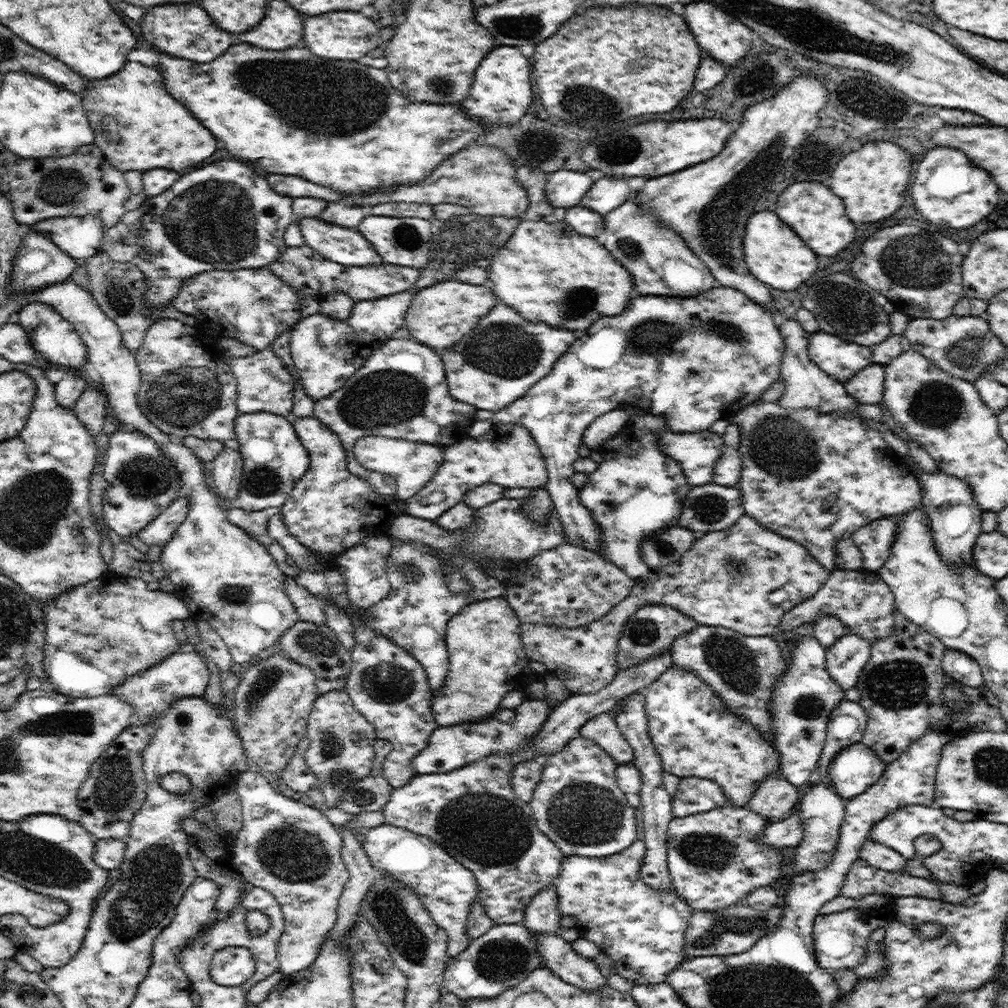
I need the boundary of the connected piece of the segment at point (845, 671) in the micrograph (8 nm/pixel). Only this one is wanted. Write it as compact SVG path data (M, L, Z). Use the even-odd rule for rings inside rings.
M849 632L836 640L826 651L826 668L844 690L856 686L860 672L870 660L871 648L869 640Z

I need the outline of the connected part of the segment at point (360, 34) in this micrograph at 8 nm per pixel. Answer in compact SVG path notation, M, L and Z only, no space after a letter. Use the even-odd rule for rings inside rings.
M343 10L306 18L304 20L304 40L308 42L306 46L318 56L357 61L362 56L375 51L379 43L384 40L384 35L379 26L370 20L370 17L366 18L360 11Z

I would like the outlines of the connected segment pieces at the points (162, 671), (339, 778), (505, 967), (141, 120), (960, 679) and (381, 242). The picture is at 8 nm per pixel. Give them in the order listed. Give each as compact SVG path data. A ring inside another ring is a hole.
M191 643L180 644L180 646L163 658L162 662L151 666L148 670L140 670L131 674L113 692L122 697L133 706L133 716L138 716L140 725L145 725L154 717L161 717L161 714L178 699L184 697L202 697L205 694L208 684L209 670L204 657Z
M343 689L320 694L314 701L307 720L306 737L310 746L304 758L316 775L318 788L327 807L336 807L344 792L357 780L371 774L374 743L377 741L374 725L358 712L349 694Z
M523 924L493 925L486 934L472 941L466 950L449 959L443 974L441 992L451 992L461 1001L492 998L516 986L538 967L544 967L533 933Z
M126 61L124 66L108 78L87 79L87 89L83 92L82 106L86 111L91 127L94 129L94 144L102 149L106 160L121 171L152 170L152 168L170 168L184 170L190 166L198 166L202 160L216 152L216 138L206 130L186 106L174 100L164 82L159 68L148 67L140 62Z
M946 648L941 666L952 682L960 686L977 687L983 683L983 674L978 661L962 651Z
M366 214L355 230L361 232L366 237L366 240L372 243L376 252L383 258L384 263L415 269L424 268L425 265L429 263L429 246L433 233L431 219L418 217L396 218Z

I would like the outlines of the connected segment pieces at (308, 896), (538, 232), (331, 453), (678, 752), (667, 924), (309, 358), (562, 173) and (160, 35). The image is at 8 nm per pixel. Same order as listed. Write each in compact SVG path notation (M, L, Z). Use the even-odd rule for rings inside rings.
M252 768L242 772L234 789L241 801L242 829L237 833L233 848L233 864L252 885L273 894L284 916L284 933L278 941L279 971L293 975L310 966L318 956L323 942L337 922L337 908L349 872L342 861L342 835L318 808L306 806L275 790L271 778Z
M522 220L521 223L516 227L514 234L508 240L506 248L502 250L497 250L494 255L492 264L487 269L489 272L489 279L491 280L494 286L490 286L491 289L496 294L496 298L500 302L504 303L506 306L512 306L526 322L546 322L546 325L552 326L554 328L562 328L564 330L572 331L586 331L590 327L592 322L598 321L598 318L610 316L614 317L622 314L624 309L628 307L630 299L636 295L635 286L633 283L633 278L631 277L631 272L627 271L625 268L622 268L622 265L615 260L611 255L611 252L600 242L600 239L597 237L589 237L576 232L574 229L569 227L569 224L564 220L558 221L555 223L546 223L544 221L529 221Z
M300 417L294 419L292 423L298 439L309 453L310 462L306 474L296 483L286 502L281 506L283 523L287 526L290 534L312 552L332 553L336 556L360 544L368 537L384 535L391 538L389 528L400 515L406 513L399 509L399 504L406 503L406 501L398 500L395 495L384 496L376 492L363 478L354 476L348 470L346 452L339 436L316 417Z
M671 665L651 682L644 692L647 731L659 754L664 771L679 777L698 777L717 782L722 787L724 795L730 799L730 805L738 808L747 807L765 778L777 770L781 771L781 756L775 746L755 729L754 724L728 710L722 697L719 697L695 672Z
M636 839L630 847L626 848L626 850L619 851L618 854L614 854L610 857L564 856L564 858L562 858L560 874L554 882L557 886L558 910L560 911L560 914L563 915L563 918L572 916L576 919L575 925L580 931L580 934L583 935L584 938L589 938L592 942L594 942L594 944L600 946L601 952L606 953L612 960L614 960L616 974L627 978L627 980L632 982L633 985L664 982L667 980L669 974L672 973L674 969L677 969L678 965L681 965L681 962L688 960L683 951L684 937L694 911L690 906L690 903L683 901L676 894L676 891L659 891L653 889L651 886L648 886L642 880L642 877L640 876L640 869L642 867L642 863L644 863L644 857L646 857L646 850L645 842L641 839Z
M405 290L390 296L354 303L350 318L344 322L332 320L324 314L302 318L290 332L290 351L294 370L308 396L315 401L330 396L362 369L370 354L384 345L404 325L404 315L416 291Z
M562 169L547 173L545 193L550 204L567 209L579 204L593 185L596 174Z
M186 2L150 8L142 20L142 34L154 48L192 62L212 62L232 46L230 34L218 28L204 8Z

